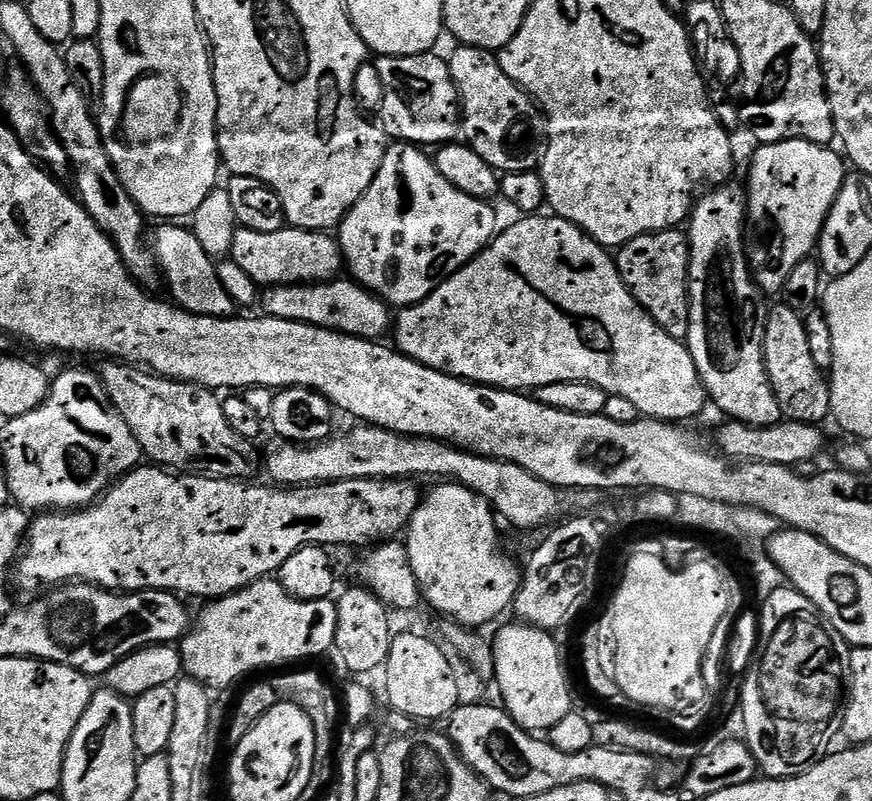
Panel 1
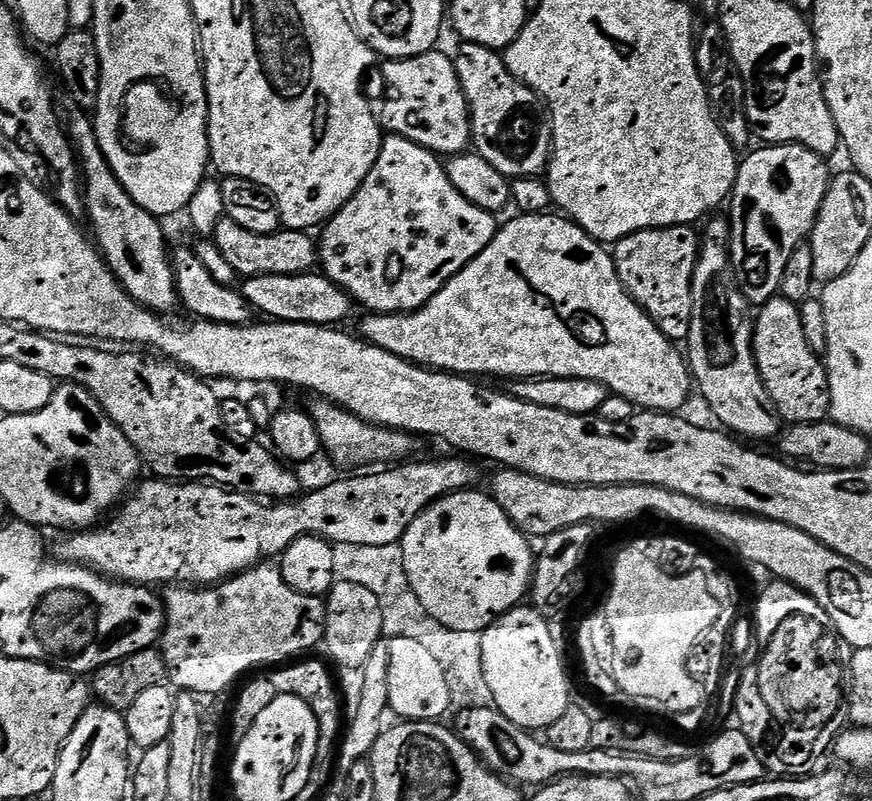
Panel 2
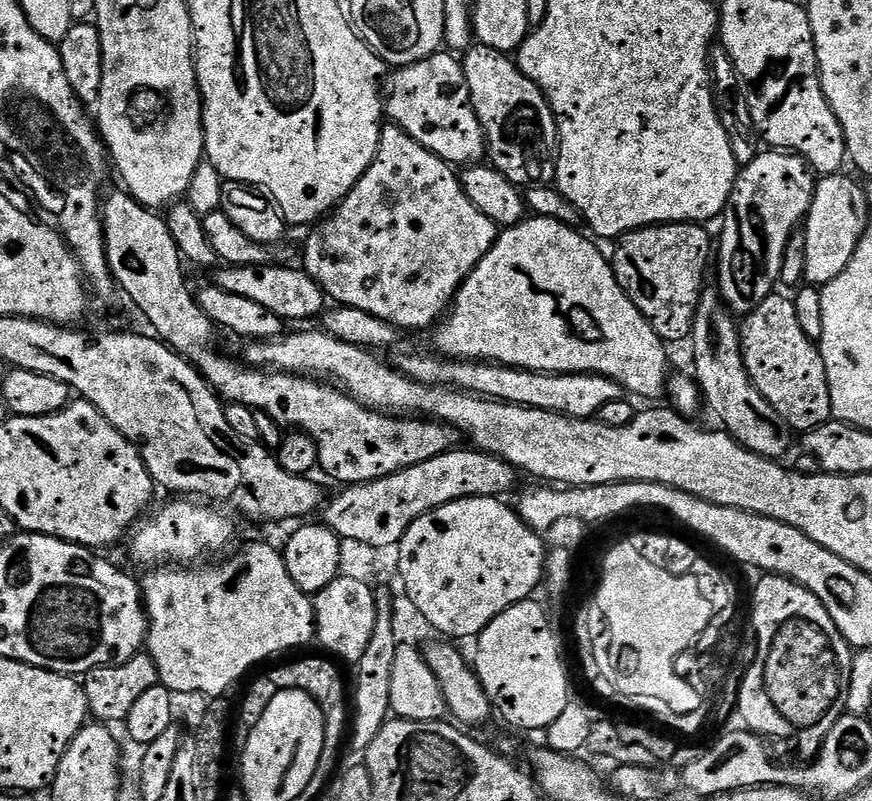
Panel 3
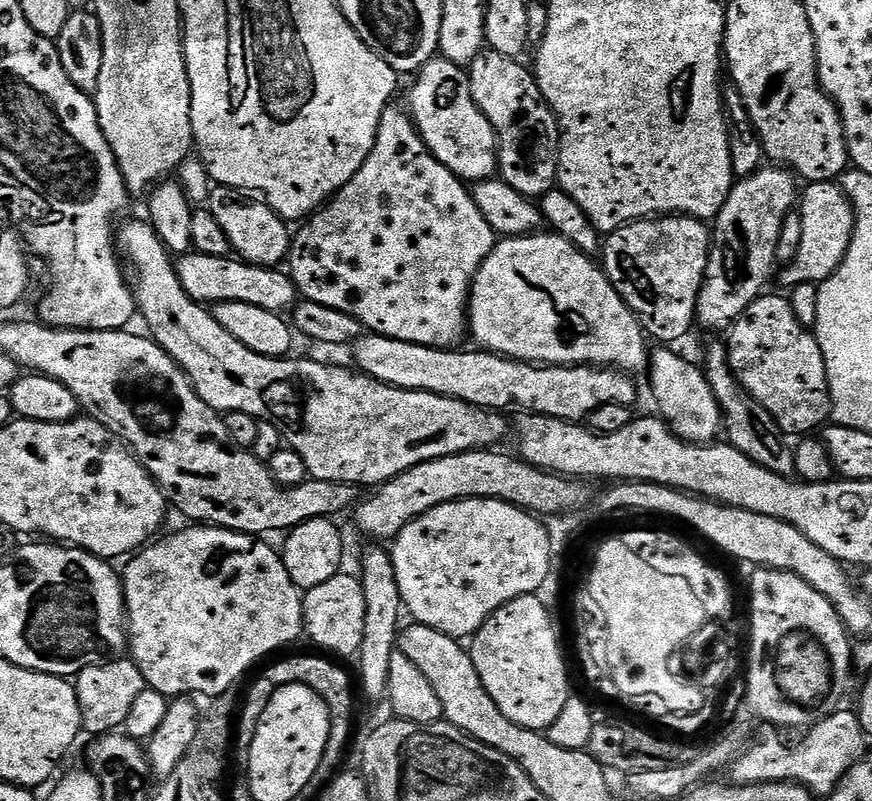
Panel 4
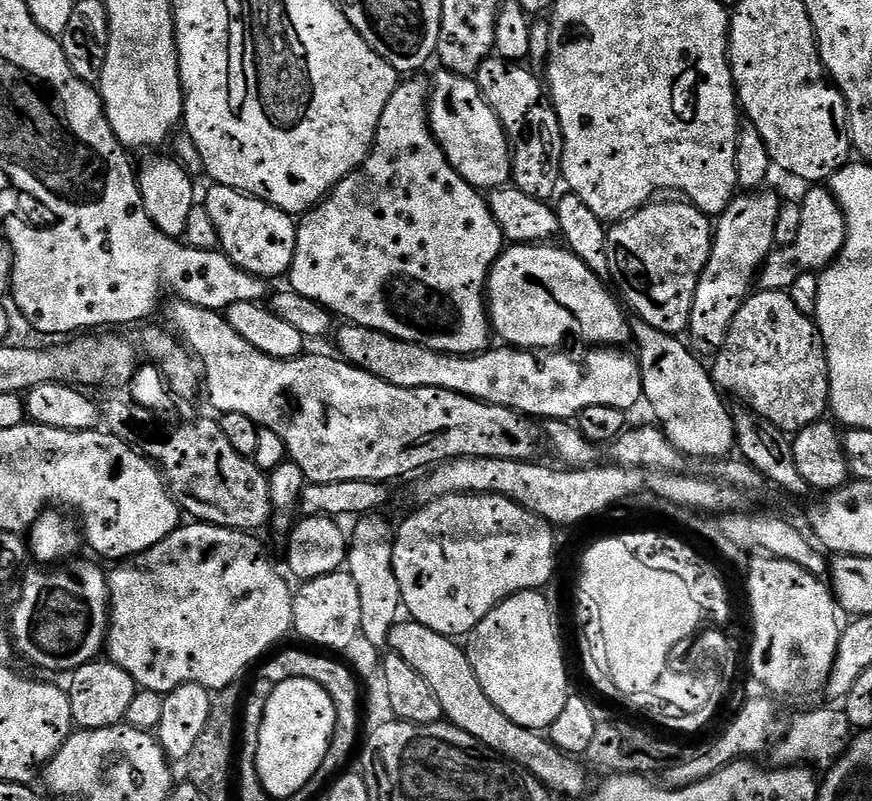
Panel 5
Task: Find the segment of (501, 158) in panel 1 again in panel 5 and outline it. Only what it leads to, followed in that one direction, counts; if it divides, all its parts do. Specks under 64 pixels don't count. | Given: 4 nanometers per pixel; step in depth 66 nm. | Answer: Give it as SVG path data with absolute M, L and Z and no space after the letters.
M493 54L477 70L474 79L504 127L508 149L512 152L511 183L522 190L522 194L530 194L530 198L548 202L562 188L560 167L564 153L564 135L549 93L541 77L539 80L535 75L539 76L531 67Z

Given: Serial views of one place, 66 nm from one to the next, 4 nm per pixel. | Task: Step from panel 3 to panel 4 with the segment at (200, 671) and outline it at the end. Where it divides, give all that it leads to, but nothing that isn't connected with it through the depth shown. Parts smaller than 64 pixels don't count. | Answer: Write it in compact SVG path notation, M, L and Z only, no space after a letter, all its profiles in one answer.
M188 526L165 540L157 539L140 549L127 561L128 564L122 568L122 583L124 585L124 602L126 605L126 623L128 626L128 643L130 645L131 659L142 670L145 685L158 694L169 698L188 698L192 692L201 692L207 698L215 698L223 692L229 691L263 656L284 648L287 644L295 642L304 632L304 598L302 590L286 574L284 557L279 551L276 552L264 538L248 536L244 532L232 532L229 528L217 528L215 526Z

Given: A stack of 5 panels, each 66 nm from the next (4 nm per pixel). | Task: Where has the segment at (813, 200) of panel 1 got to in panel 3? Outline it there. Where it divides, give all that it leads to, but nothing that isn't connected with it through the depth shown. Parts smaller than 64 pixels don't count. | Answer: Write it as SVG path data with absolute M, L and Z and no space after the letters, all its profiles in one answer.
M783 150L761 151L754 158L754 162L743 165L737 171L728 205L722 213L724 225L720 228L718 255L714 260L714 272L716 268L716 276L720 279L720 299L733 313L753 312L767 296L777 291L782 270L782 254L786 254L786 242L790 242L793 234L803 225L812 205L817 183L817 177L801 156Z

